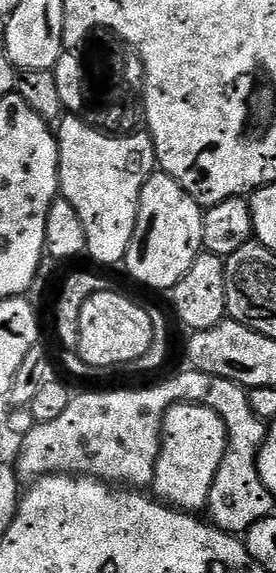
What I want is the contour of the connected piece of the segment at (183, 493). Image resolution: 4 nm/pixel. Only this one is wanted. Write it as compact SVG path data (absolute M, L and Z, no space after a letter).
M171 404L164 415L160 453L150 485L155 499L179 512L203 513L207 509L212 483L218 474L218 466L222 466L227 445L226 422L222 422L217 412L204 404Z

